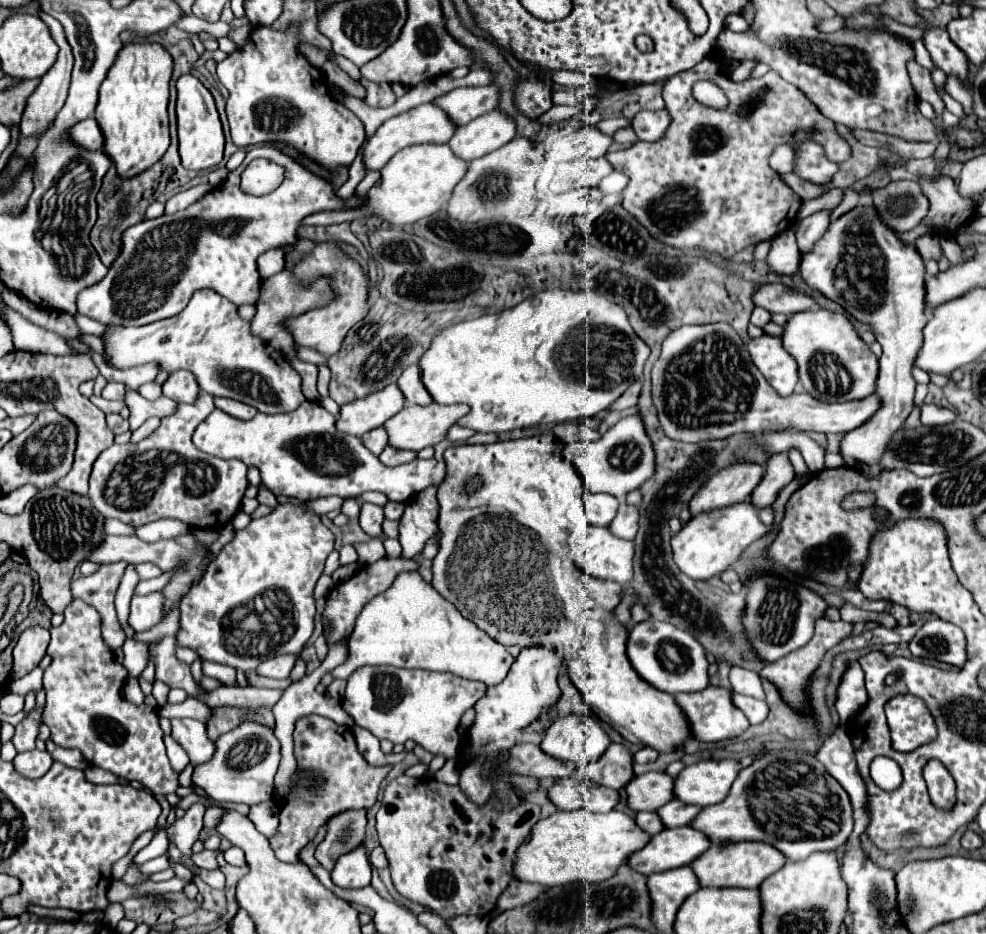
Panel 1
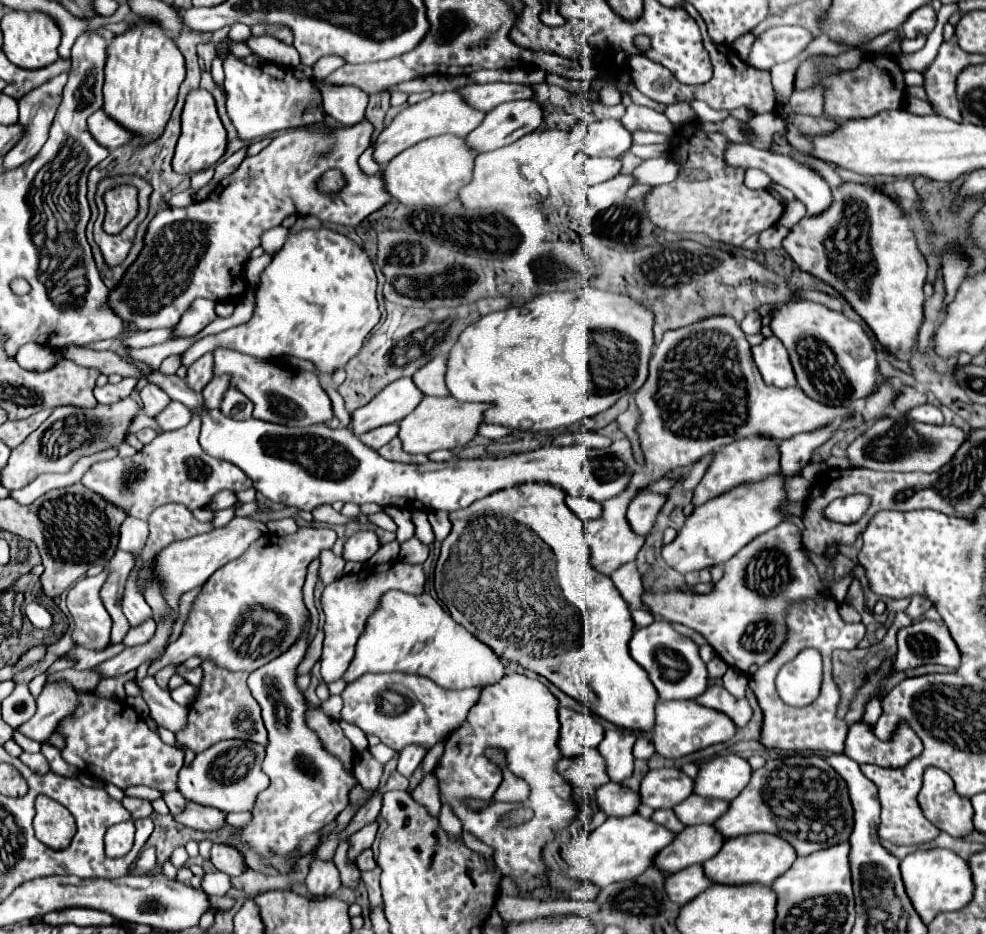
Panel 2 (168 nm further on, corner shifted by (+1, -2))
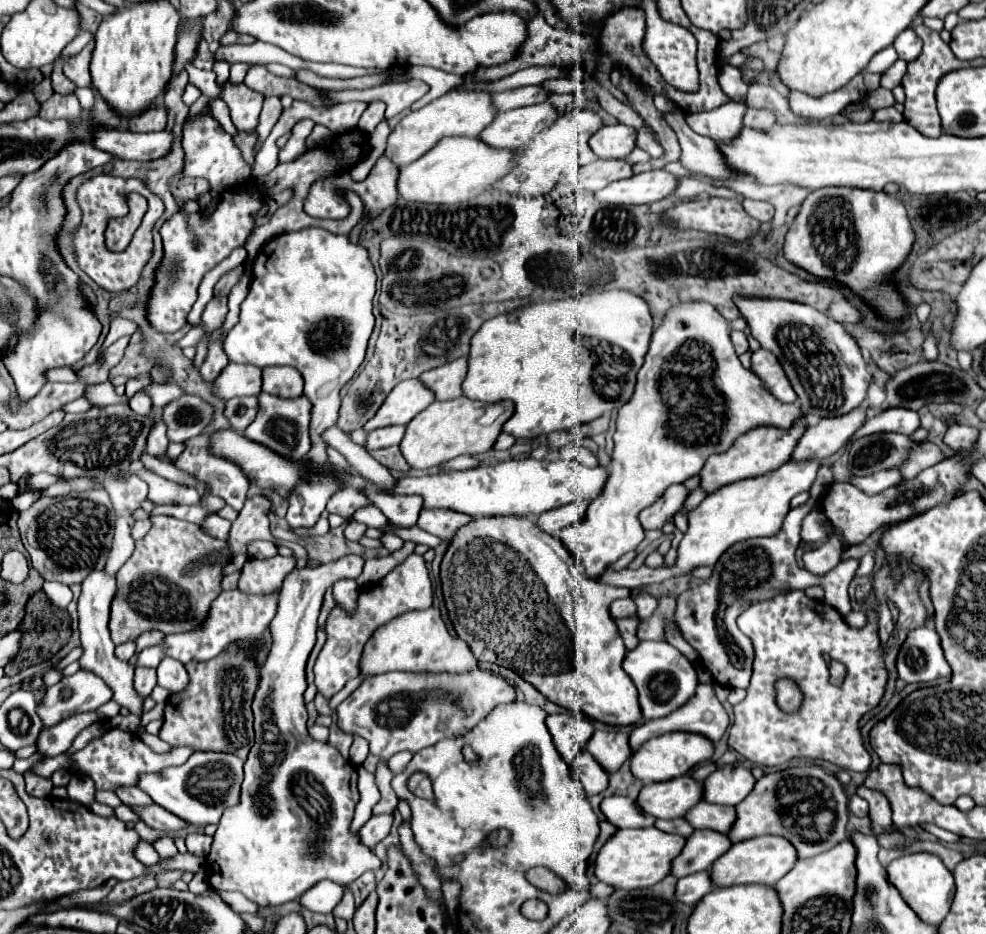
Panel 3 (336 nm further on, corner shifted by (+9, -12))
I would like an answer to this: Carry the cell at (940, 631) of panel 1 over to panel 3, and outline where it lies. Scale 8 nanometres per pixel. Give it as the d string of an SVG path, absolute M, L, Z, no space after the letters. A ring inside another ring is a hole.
M920 626L908 632L908 638L898 652L896 666L898 676L908 684L950 676L950 666L940 648L940 638L930 626Z

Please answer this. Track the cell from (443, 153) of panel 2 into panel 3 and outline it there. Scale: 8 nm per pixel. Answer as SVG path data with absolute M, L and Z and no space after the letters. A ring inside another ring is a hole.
M448 136L442 138L428 154L400 168L398 192L402 198L408 198L412 202L460 204L486 192L494 182L506 176L512 170L514 160L516 160L514 150L492 148L480 138Z

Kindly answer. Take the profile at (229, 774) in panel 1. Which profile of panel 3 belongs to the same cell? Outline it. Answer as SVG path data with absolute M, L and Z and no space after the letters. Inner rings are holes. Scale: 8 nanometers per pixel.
M194 752L182 766L164 768L158 774L140 774L136 788L146 792L154 804L172 812L188 824L218 824L222 812L240 798L240 782L244 762L234 754L224 752Z

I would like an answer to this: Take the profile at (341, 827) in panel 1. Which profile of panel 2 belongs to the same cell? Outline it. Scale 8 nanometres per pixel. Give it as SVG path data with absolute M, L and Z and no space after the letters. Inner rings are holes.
M314 858L310 864L310 872L306 876L306 886L312 894L332 894L340 886L340 872L334 860L318 860Z

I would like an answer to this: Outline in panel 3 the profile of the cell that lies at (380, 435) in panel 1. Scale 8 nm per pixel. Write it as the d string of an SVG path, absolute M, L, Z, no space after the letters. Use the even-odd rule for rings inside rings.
M386 426L386 428L376 428L368 434L368 450L378 450L378 448L388 448L394 444L400 444L404 438L406 426Z

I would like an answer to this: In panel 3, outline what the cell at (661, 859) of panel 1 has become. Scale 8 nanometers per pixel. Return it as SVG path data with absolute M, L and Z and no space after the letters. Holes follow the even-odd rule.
M694 830L680 856L672 862L672 874L676 878L684 878L688 874L706 870L716 862L716 858L728 852L730 846L730 838L722 832Z

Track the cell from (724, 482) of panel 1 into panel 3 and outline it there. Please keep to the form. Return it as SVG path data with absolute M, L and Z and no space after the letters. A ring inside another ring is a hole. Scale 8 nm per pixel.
M802 416L798 420L794 420L792 428L782 430L782 428L772 428L772 426L758 426L748 430L746 434L742 434L732 446L730 450L726 450L724 454L714 454L712 458L708 458L708 462L704 464L704 470L700 472L702 478L702 488L706 492L714 492L726 484L738 482L738 480L746 480L746 478L754 478L758 474L766 474L770 470L780 468L784 462L790 460L798 440L802 438L802 434L808 428L808 418Z

